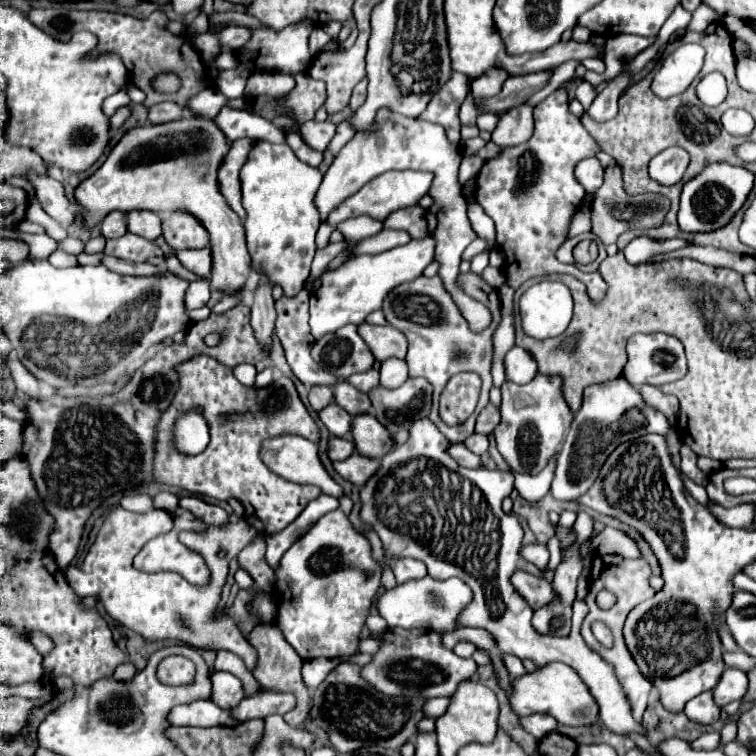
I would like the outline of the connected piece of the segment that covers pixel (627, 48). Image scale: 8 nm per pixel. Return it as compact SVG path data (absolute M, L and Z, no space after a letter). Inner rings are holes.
M619 34L609 37L604 45L603 61L606 64L606 73L604 75L596 75L595 72L587 70L584 80L597 86L602 82L610 81L610 77L614 77L614 73L620 71L620 59L622 55L636 55L648 45L652 45L654 39L644 39L644 37L632 37L628 34Z

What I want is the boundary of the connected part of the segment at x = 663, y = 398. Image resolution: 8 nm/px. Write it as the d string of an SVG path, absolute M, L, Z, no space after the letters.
M644 385L644 387L640 387L640 389L644 389L646 401L648 401L650 405L656 405L656 409L660 409L670 421L676 421L676 417L678 417L678 400L674 395L666 395L666 393L662 393L658 387L652 387L652 385Z

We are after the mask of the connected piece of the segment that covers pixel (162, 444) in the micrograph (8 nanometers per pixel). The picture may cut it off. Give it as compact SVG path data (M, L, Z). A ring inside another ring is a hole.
M206 355L178 365L176 371L180 377L180 389L158 423L158 437L154 445L154 473L158 481L218 501L236 497L246 509L248 525L262 535L286 529L304 511L304 507L322 493L314 485L296 485L282 479L260 459L262 441L268 437L300 435L316 443L320 439L320 429L300 401L292 379L278 375L268 387L246 387L232 375L232 369ZM192 409L202 409L202 415L210 427L210 443L200 455L182 455L172 445L174 423L180 413Z

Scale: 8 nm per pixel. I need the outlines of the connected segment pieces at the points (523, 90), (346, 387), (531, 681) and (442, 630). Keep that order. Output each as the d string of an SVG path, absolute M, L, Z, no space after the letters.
M546 69L546 71L540 71L540 73L532 73L532 75L508 77L506 83L504 83L504 89L496 97L492 97L492 101L484 101L482 105L484 105L484 109L488 109L492 113L518 107L530 95L534 95L536 91L546 87L552 73L554 73L554 69Z
M342 381L340 385L336 385L334 389L334 401L346 409L352 415L362 415L368 413L372 409L372 401L368 399L366 393L360 393L358 389L354 389L350 383Z
M550 663L544 669L536 669L534 673L526 673L514 679L512 695L510 695L512 711L520 717L528 717L532 713L548 713L560 721L560 725L594 725L598 719L598 703L592 697L586 683L578 677L578 673L564 663Z
M430 575L420 579L420 581L408 581L404 585L398 585L396 589L384 591L384 595L378 597L376 607L380 615L388 621L388 627L402 627L402 629L428 629L438 635L452 633L460 629L458 625L458 615L466 609L466 605L472 601L472 589L452 577L446 581L436 581Z

